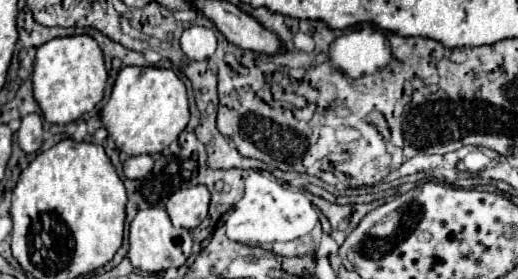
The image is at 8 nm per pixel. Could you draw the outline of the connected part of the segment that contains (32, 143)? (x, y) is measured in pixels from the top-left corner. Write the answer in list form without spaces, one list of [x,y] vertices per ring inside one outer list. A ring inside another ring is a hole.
[[[29,114],[23,118],[21,128],[17,132],[17,140],[25,154],[39,152],[43,144],[43,128],[41,128],[41,118],[37,114]]]

